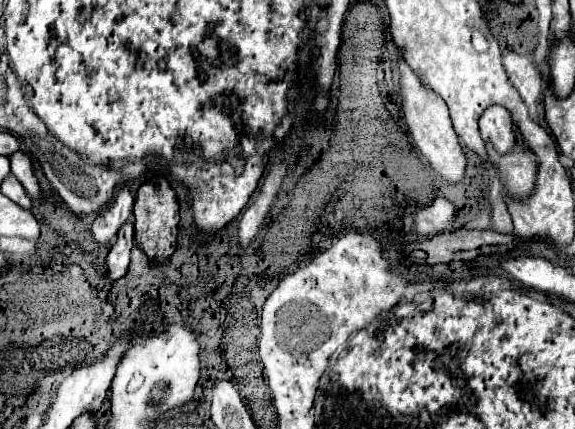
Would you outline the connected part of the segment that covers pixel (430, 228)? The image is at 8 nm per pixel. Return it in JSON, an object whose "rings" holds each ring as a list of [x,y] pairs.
{"rings":[[[435,195],[435,199],[431,203],[419,207],[413,213],[415,233],[423,235],[423,237],[431,237],[443,229],[451,229],[453,227],[453,215],[455,215],[453,205],[445,197]]]}

